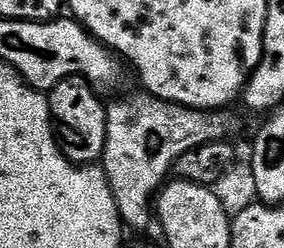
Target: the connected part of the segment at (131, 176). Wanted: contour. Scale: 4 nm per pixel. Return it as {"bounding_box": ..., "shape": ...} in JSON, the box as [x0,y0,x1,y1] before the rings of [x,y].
{"bounding_box":[103,90,241,232],"shape":[[[137,90],[134,96],[125,96],[108,105],[103,167],[126,229],[141,232],[149,223],[154,223],[157,194],[174,171],[177,160],[183,158],[187,150],[220,140],[236,141],[241,132],[241,116],[233,111],[183,108],[158,100],[144,90]]]}

